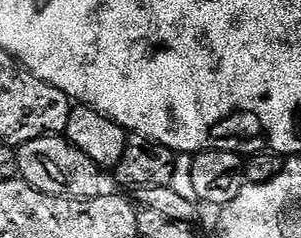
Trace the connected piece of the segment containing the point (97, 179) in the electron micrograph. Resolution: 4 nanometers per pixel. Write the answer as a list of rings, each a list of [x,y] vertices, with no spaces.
[[[64,136],[36,138],[16,147],[17,173],[21,181],[31,184],[39,192],[47,192],[60,198],[98,198],[118,193],[117,179],[112,173],[102,170],[95,160],[79,152]]]

